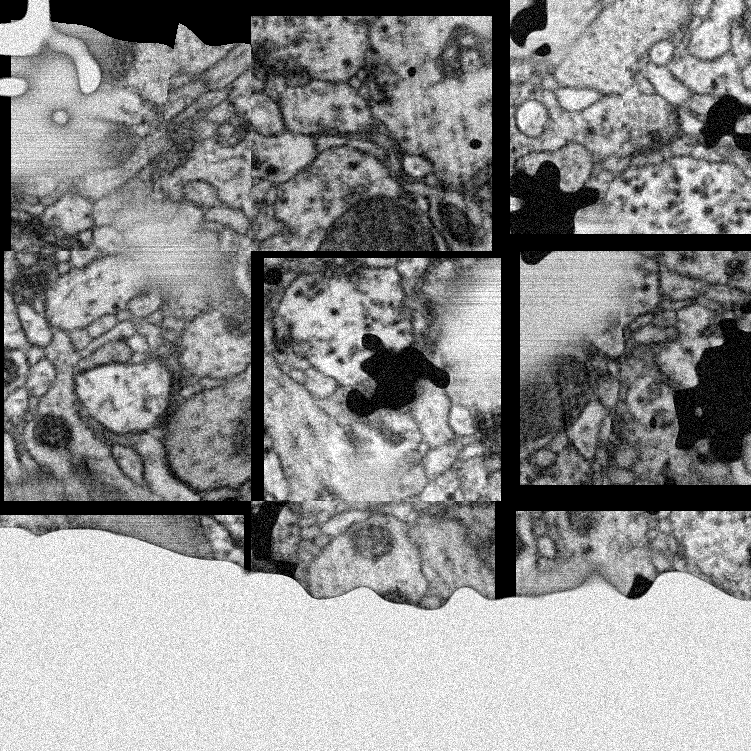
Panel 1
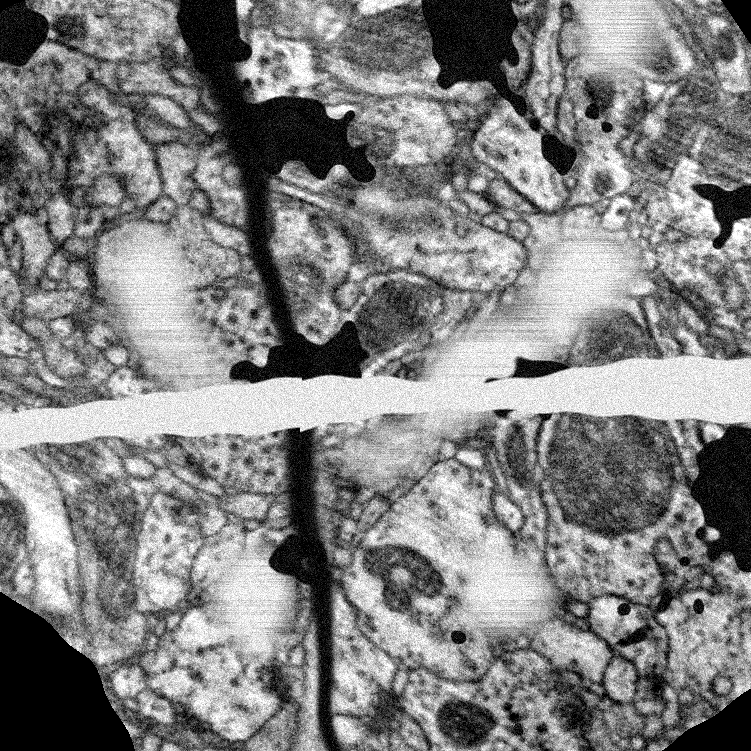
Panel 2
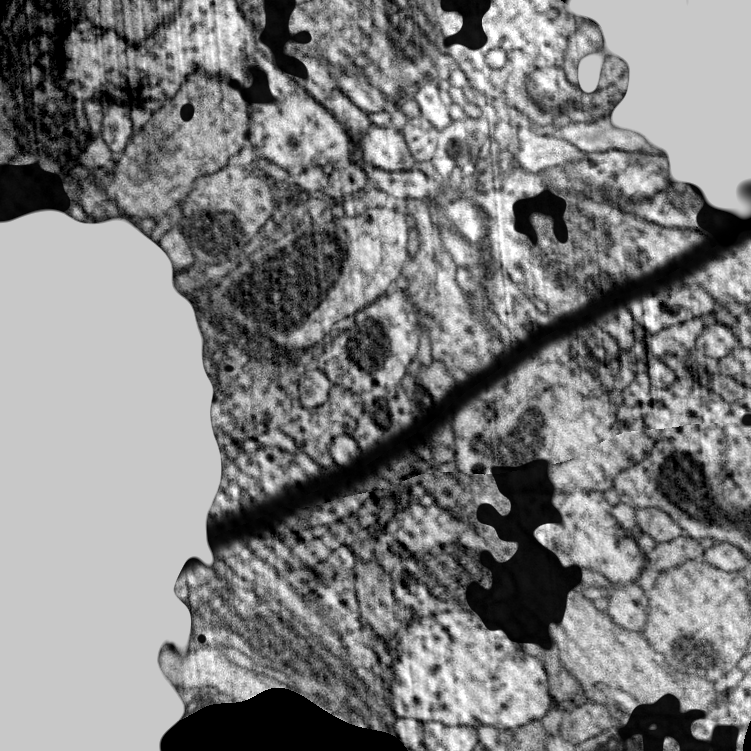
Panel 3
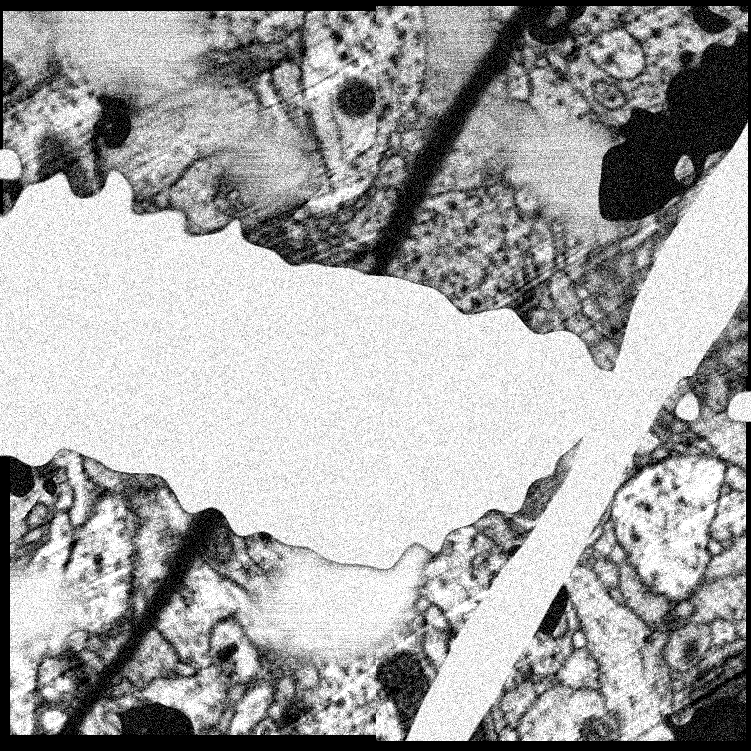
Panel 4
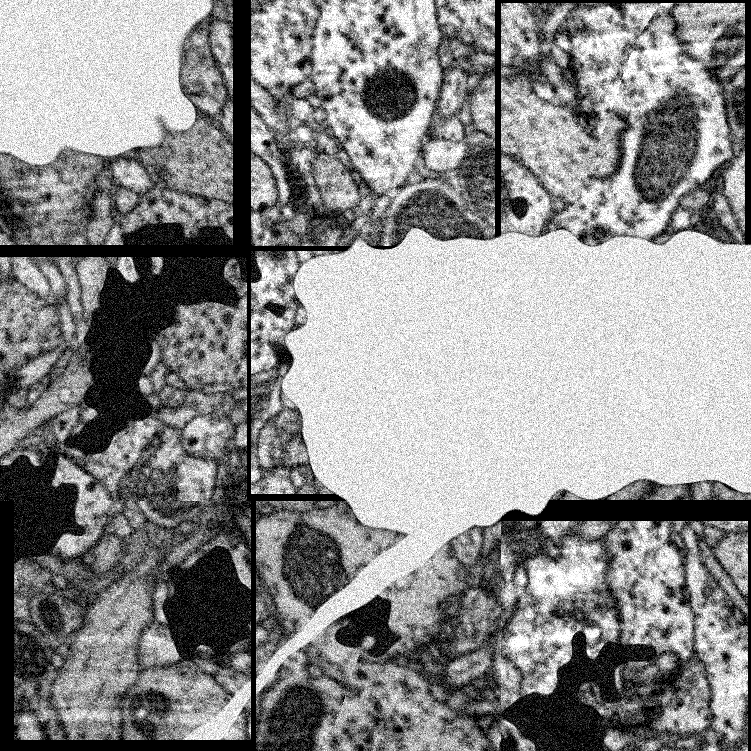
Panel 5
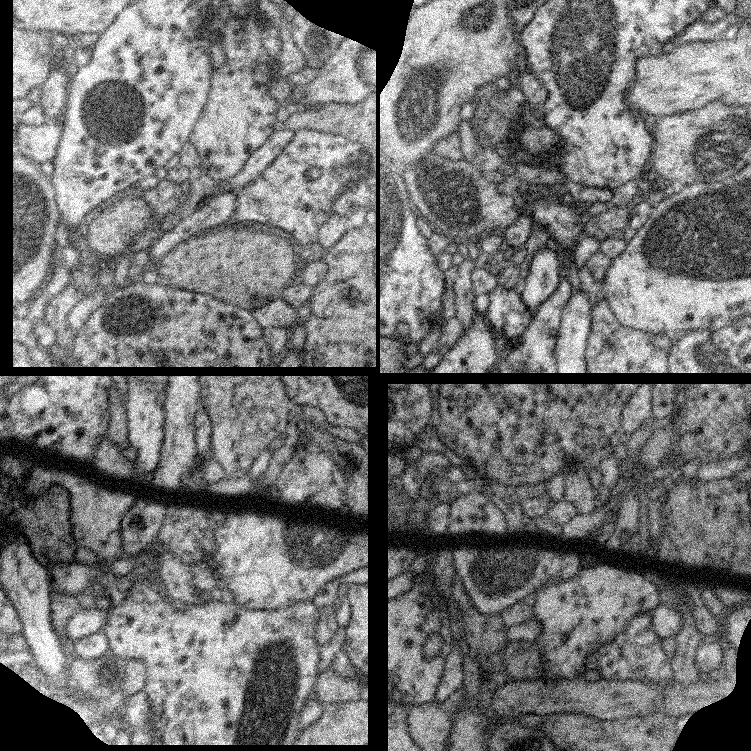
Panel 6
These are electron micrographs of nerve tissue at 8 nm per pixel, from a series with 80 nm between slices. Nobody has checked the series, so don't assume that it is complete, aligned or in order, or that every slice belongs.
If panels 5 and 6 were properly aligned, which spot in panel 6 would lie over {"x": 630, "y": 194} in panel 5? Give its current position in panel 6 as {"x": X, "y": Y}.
{"x": 593, "y": 114}

